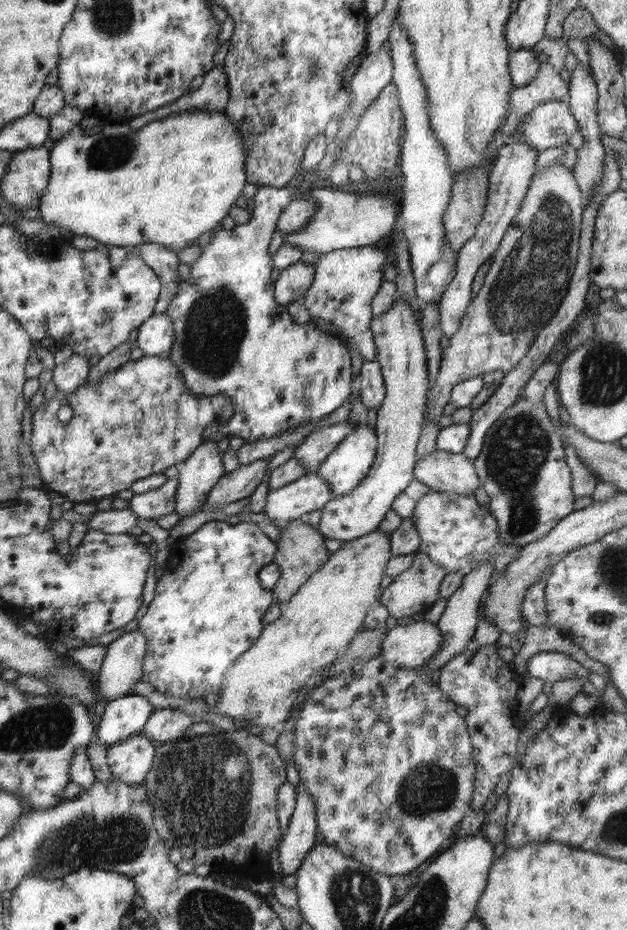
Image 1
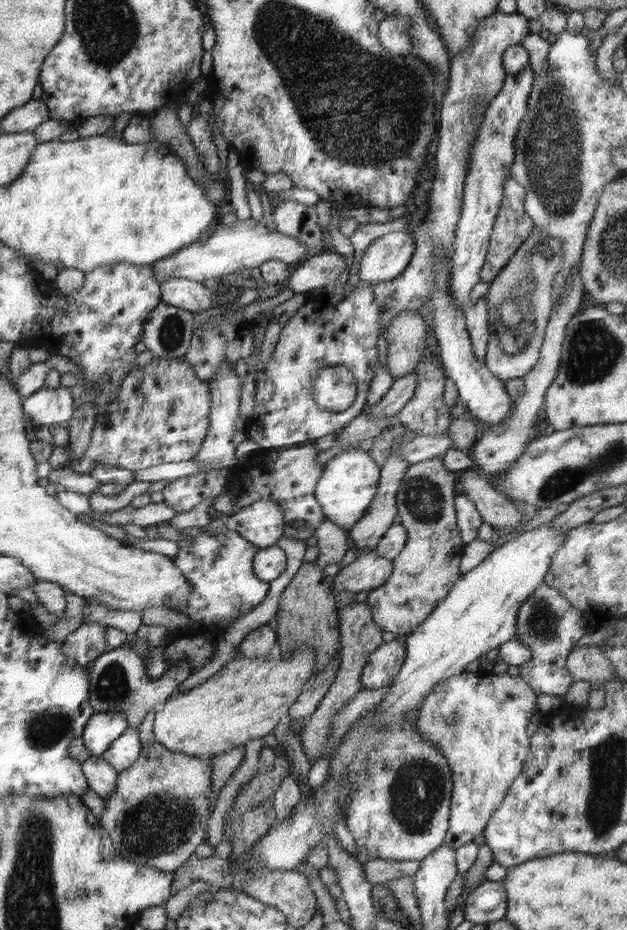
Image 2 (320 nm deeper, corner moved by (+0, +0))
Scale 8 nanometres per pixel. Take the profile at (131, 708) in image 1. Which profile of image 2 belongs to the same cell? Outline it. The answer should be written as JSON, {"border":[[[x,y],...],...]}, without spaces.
{"border":[[[95,713],[84,729],[84,745],[92,755],[102,756],[128,728],[124,713]]]}

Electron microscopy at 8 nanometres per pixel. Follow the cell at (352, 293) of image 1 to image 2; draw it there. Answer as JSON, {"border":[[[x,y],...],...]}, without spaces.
{"border":[[[406,231],[392,232],[378,238],[364,252],[358,276],[360,283],[374,286],[401,277],[412,260],[414,240]]]}

